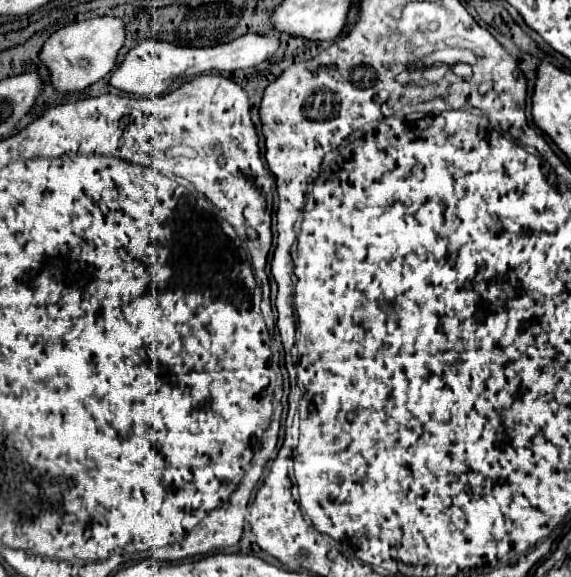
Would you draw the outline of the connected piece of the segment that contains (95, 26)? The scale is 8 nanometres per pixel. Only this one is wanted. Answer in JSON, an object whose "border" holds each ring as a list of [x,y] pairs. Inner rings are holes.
{"border":[[[98,16],[98,18],[74,22],[56,30],[42,44],[38,58],[50,72],[50,84],[60,94],[68,94],[68,92],[84,90],[86,86],[110,74],[114,68],[118,50],[124,46],[124,38],[126,38],[126,30],[122,20],[110,18],[110,16]]]}

